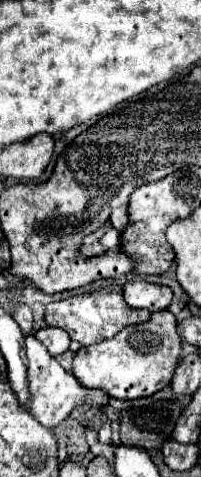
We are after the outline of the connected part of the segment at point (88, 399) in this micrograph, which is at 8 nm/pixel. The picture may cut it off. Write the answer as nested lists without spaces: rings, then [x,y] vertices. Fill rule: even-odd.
[[[29,335],[29,363],[27,363],[27,381],[29,381],[29,391],[31,391],[31,415],[47,429],[53,429],[55,425],[67,421],[73,409],[81,407],[107,407],[109,405],[109,395],[99,391],[99,389],[87,389],[81,383],[77,383],[75,375],[65,371],[39,343],[33,335]]]

